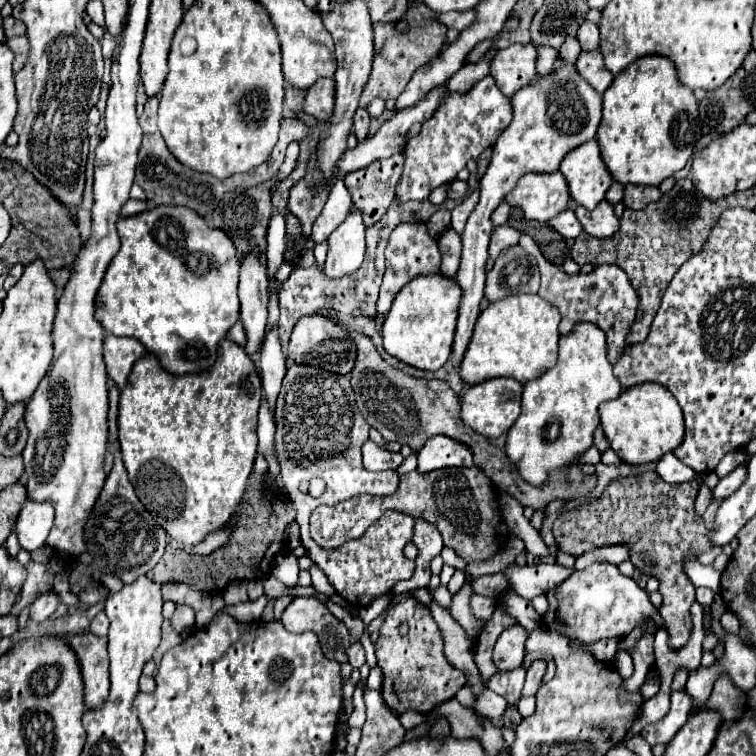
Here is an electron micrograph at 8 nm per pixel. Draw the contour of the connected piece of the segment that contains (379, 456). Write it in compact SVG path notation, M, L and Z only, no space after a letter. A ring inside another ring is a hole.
M368 441L362 447L364 453L364 467L368 471L386 471L386 469L398 469L398 465L404 461L402 453L392 453L374 441Z

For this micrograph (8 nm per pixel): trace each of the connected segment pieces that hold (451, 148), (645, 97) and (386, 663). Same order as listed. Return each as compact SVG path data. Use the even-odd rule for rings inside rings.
M490 77L478 81L468 93L452 93L436 113L422 123L422 131L404 147L404 169L396 185L396 201L422 201L432 189L456 179L456 173L466 167L466 161L496 143L500 133L512 121L510 99L504 97Z
M660 55L640 57L628 65L604 93L604 115L598 127L602 161L612 179L622 185L660 185L666 177L684 169L702 137L698 103L680 85L674 63Z
M412 597L388 609L386 619L380 627L380 637L374 645L378 667L384 673L382 699L394 715L402 715L406 711L430 713L436 705L454 699L454 695L466 685L466 675L452 667L444 657L444 643L438 625L428 613L428 607ZM402 623L408 623L406 635L398 633L398 627Z

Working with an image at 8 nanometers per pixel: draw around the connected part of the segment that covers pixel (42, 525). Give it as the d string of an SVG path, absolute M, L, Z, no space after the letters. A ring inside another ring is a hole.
M28 499L14 523L14 531L18 535L20 547L26 551L40 549L52 529L52 521L54 521L52 505L48 503L36 505L34 501Z

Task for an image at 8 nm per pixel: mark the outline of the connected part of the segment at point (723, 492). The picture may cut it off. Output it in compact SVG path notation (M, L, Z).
M740 465L730 475L720 479L720 483L712 489L712 499L726 499L726 497L730 497L740 487L740 481L744 481L744 465Z

